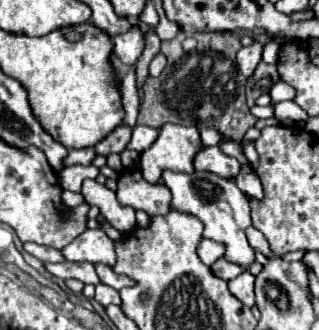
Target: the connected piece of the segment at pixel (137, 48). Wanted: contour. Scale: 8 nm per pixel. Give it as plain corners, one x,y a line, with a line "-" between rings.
136,25
128,33
114,37
114,53
126,67
138,61
142,49
144,49
144,35

